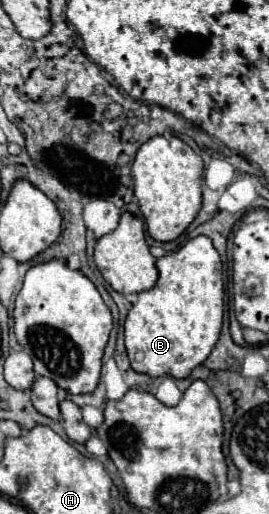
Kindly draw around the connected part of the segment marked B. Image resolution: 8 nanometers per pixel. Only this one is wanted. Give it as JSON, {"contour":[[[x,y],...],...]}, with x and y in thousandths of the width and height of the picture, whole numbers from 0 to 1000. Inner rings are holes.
{"contour":[[[740,457],[695,469],[673,484],[636,496],[584,504],[591,543],[569,562],[517,570],[517,586],[480,601],[465,625],[465,675],[480,687],[487,714],[509,726],[539,726],[561,733],[636,730],[651,737],[695,733],[732,710],[747,710],[777,687],[792,683],[829,632],[829,519],[792,469],[762,457]]]}

